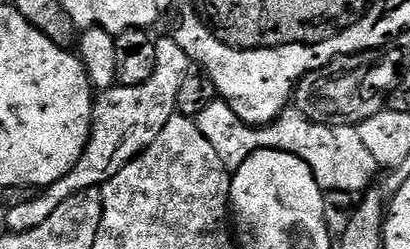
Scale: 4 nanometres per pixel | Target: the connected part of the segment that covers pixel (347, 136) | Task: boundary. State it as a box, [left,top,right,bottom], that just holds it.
[203,102,377,193]

